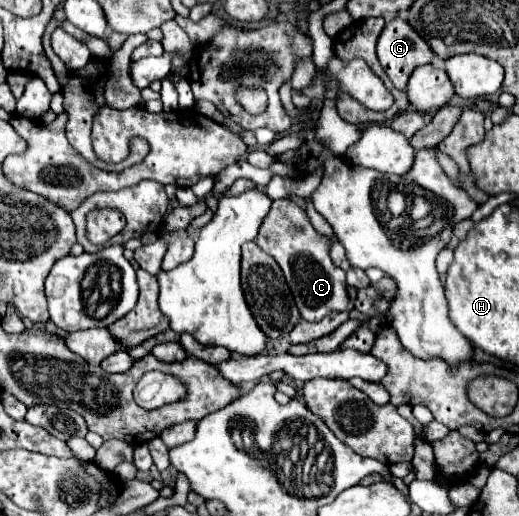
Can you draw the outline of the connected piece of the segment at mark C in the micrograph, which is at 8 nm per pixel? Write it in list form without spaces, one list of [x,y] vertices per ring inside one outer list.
[[[274,200],[270,214],[258,230],[256,244],[282,268],[304,320],[318,322],[330,312],[350,312],[354,308],[354,296],[346,284],[346,272],[334,266],[326,238],[316,234],[308,216],[292,200]]]

